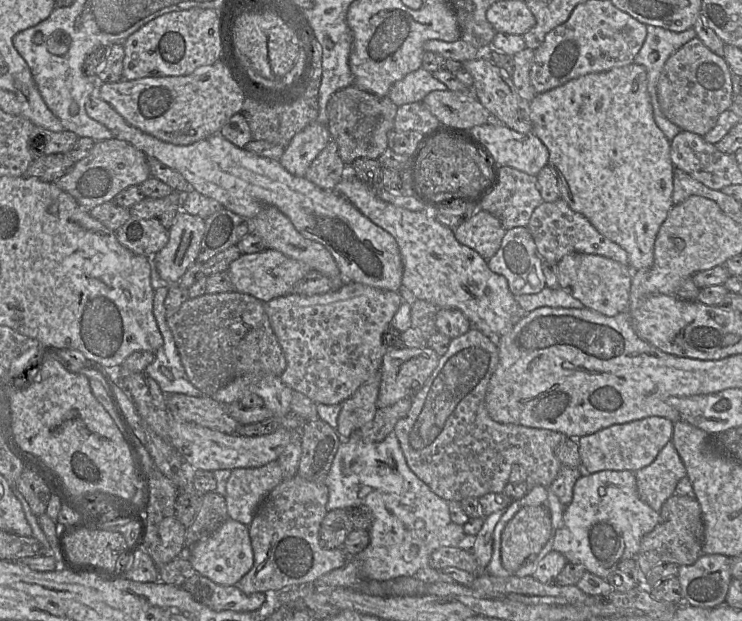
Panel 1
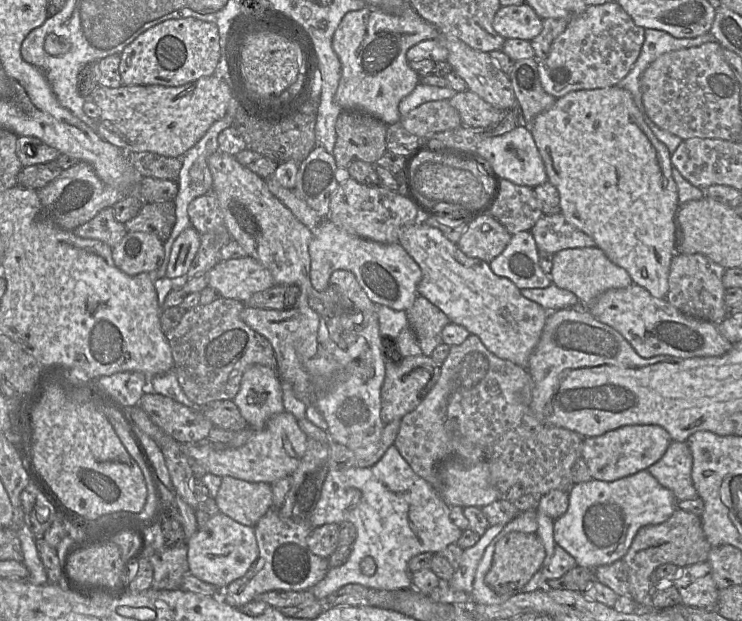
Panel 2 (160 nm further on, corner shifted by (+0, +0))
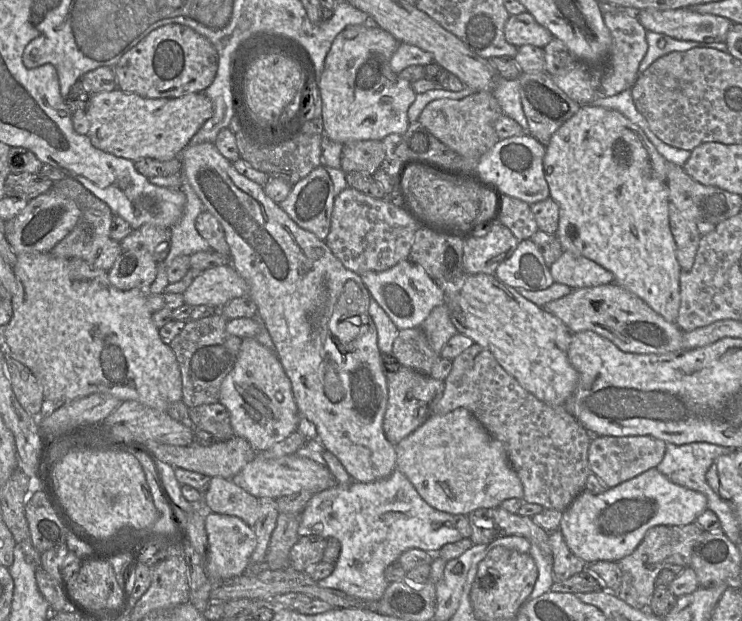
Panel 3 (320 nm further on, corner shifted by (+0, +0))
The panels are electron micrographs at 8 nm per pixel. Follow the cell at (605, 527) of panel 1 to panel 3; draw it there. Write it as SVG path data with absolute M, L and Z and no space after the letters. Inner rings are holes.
M655 467L598 495L585 488L563 511L559 530L572 553L587 564L618 562L637 548L650 528L688 525L706 509L703 493L671 482Z

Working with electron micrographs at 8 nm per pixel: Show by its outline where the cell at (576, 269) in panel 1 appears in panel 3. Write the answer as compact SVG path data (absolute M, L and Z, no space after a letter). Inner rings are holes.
M564 251L559 259L550 266L554 282L565 284L574 289L612 284L615 277L612 272L594 261Z

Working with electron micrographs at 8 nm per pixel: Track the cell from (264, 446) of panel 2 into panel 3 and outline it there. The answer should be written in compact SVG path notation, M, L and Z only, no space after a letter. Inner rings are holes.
M297 453L277 459L267 459L256 455L231 480L258 499L269 497L276 500L300 491L316 494L337 484L326 465L320 465Z

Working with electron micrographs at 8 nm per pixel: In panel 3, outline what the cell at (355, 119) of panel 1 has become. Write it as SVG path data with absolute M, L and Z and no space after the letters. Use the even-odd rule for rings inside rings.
M380 140L348 141L343 144L341 169L345 173L361 171L373 175L385 158L385 148Z

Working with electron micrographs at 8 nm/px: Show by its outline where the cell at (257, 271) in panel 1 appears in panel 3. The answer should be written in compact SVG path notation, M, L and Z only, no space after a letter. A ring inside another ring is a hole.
M231 264L209 268L197 276L183 293L184 302L192 307L209 305L221 308L228 301L249 293L247 282L238 274Z

